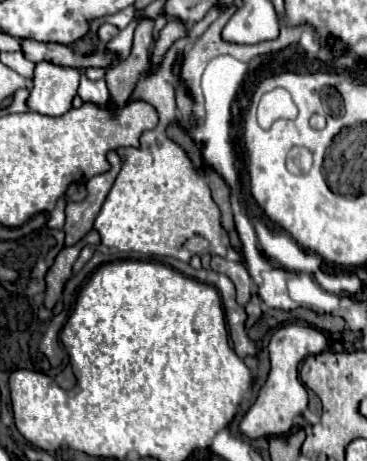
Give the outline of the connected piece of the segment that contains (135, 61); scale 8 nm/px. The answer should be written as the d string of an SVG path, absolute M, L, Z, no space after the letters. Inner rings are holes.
M152 18L138 20L130 56L106 72L110 100L118 106L122 106L130 98L138 80L142 78L142 72L148 66L148 50L152 44L152 30L154 30Z

